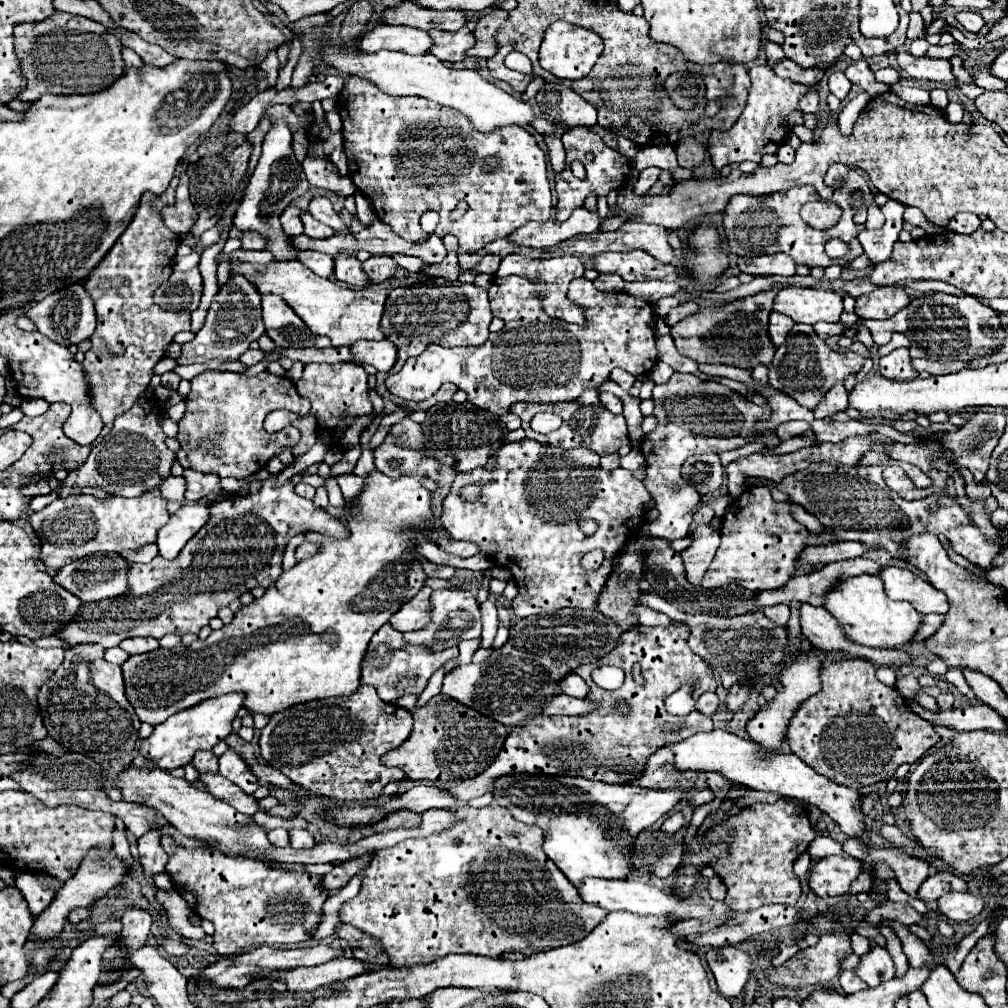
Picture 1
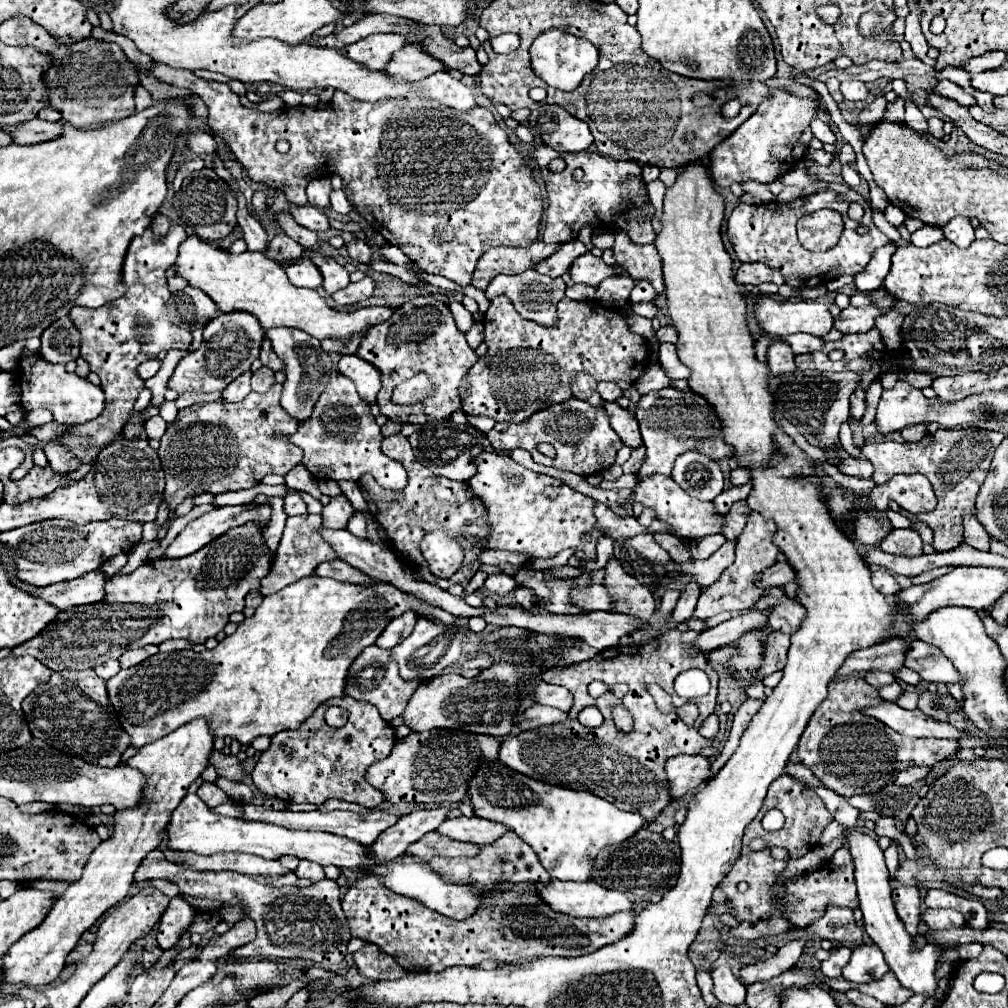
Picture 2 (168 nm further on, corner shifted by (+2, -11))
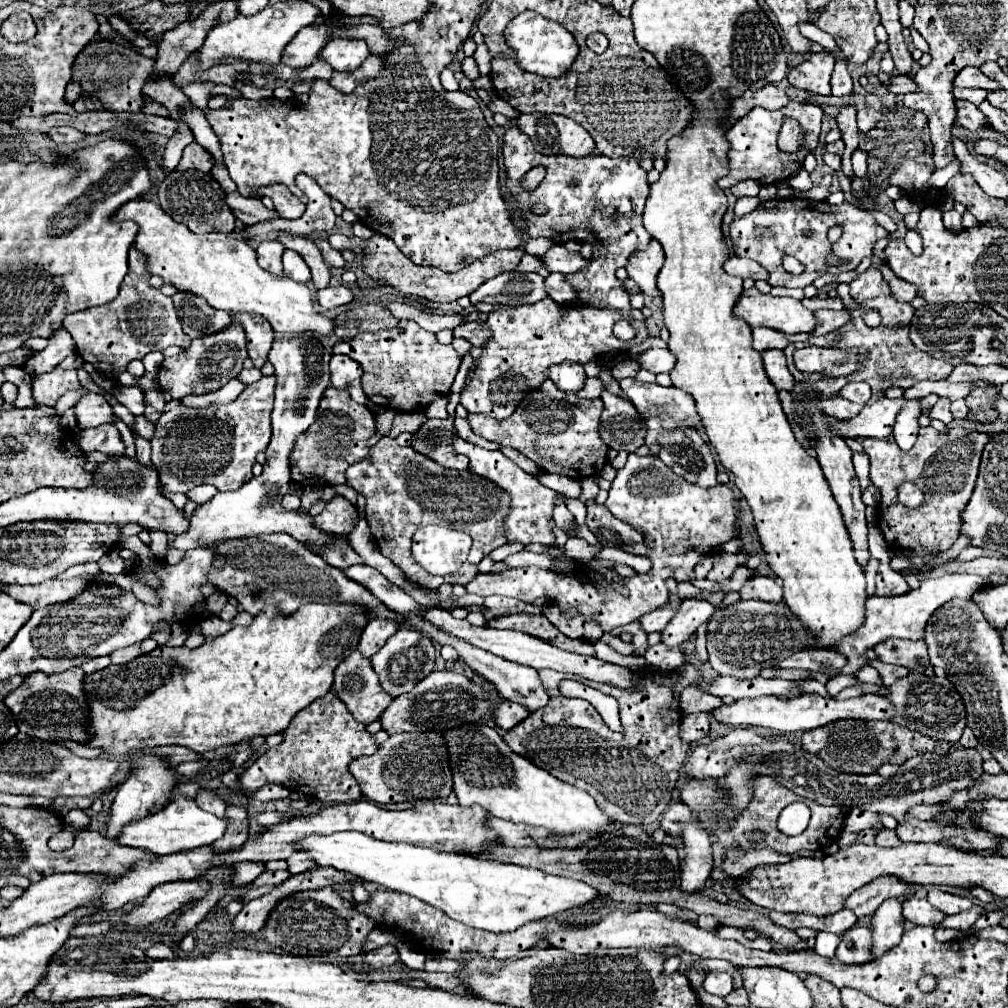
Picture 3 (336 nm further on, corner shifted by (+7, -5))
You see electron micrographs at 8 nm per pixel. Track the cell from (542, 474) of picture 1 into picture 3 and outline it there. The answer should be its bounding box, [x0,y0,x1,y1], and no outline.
[452,436,558,544]

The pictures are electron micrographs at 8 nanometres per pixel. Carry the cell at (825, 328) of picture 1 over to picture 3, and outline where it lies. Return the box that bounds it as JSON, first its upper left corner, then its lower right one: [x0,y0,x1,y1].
[752,328,788,352]

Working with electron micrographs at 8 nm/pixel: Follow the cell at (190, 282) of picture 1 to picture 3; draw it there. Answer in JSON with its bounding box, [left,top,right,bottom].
[172,292,230,338]

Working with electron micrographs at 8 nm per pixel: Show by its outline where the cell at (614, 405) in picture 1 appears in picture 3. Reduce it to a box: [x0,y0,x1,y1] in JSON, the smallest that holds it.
[598,390,646,452]

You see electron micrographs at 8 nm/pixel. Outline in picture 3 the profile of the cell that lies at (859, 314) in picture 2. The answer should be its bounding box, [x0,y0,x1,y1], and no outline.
[810,310,850,336]

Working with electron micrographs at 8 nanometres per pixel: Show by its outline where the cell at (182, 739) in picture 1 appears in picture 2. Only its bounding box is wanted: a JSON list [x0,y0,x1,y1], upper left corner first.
[1,718,213,996]

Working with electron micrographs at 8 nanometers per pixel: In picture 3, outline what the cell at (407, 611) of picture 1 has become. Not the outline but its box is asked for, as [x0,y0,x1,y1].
[358,618,400,658]

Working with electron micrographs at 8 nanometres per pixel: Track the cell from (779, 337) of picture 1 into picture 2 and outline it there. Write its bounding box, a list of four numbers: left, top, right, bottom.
[767,334,795,374]

